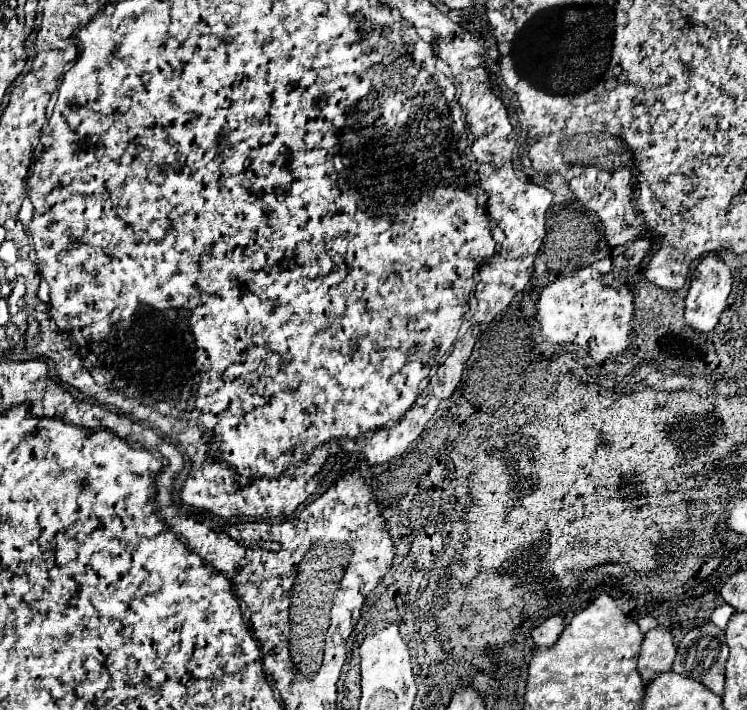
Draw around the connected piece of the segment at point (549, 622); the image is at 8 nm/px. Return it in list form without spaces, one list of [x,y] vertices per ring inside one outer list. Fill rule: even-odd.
[[[551,616],[545,622],[541,622],[537,628],[533,628],[531,636],[535,646],[551,646],[555,644],[555,640],[559,638],[559,634],[563,632],[565,624],[561,620],[561,616]]]

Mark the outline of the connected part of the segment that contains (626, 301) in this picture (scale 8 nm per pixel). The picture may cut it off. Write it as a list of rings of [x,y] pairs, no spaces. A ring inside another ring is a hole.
[[[637,238],[621,254],[597,260],[593,266],[585,266],[573,276],[557,278],[555,282],[547,284],[539,294],[535,314],[537,322],[541,324],[541,338],[551,344],[575,344],[595,362],[623,354],[631,342],[633,328],[633,292],[627,276],[635,272],[649,248],[651,240]]]

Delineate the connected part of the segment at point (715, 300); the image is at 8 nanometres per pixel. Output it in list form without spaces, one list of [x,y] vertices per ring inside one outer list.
[[[707,256],[693,270],[689,292],[685,298],[685,322],[695,332],[709,332],[715,328],[727,296],[731,292],[731,270],[719,258]]]

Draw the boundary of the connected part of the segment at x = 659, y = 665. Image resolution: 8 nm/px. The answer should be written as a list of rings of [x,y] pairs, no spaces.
[[[663,626],[649,630],[641,642],[641,654],[637,662],[637,670],[641,678],[649,682],[659,672],[671,670],[673,660],[675,660],[675,646],[669,630]]]

